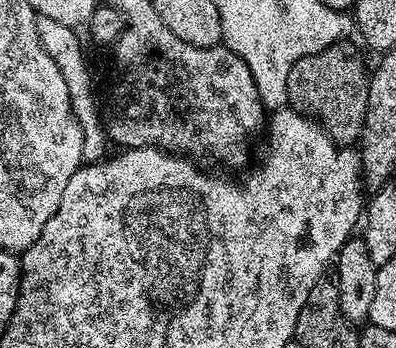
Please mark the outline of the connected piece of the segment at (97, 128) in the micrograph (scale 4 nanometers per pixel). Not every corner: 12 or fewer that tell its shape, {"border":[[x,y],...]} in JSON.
{"border":[[40,18],[42,48],[58,64],[91,164],[110,146],[92,74],[73,27]]}

